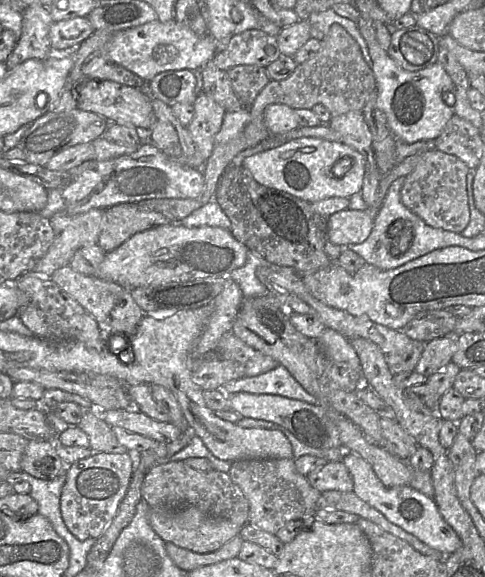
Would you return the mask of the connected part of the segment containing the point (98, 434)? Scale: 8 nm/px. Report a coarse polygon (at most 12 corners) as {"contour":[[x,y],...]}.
{"contour":[[91,405],[77,425],[93,452],[124,453],[112,428]]}

